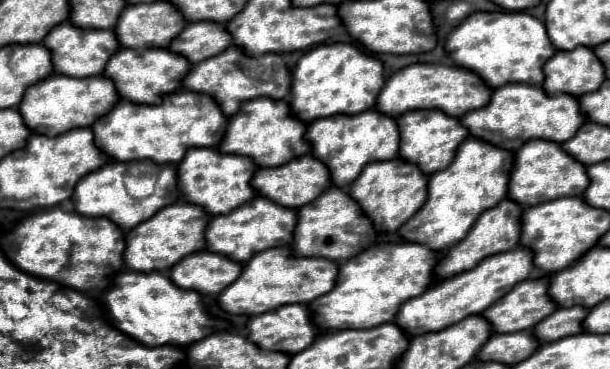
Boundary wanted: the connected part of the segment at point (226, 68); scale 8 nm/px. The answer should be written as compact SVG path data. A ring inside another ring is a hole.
M229 46L229 48L225 48L225 52L191 66L187 76L181 80L181 86L189 92L207 92L209 96L215 96L215 100L219 100L219 108L223 108L223 114L229 118L235 112L239 112L239 106L245 100L259 98L259 96L285 98L289 94L291 76L289 76L289 70L287 70L283 58L279 54L275 54L275 70L273 70L273 60L267 62L267 58L273 58L273 54L263 56L263 58L249 58L241 52L241 48ZM259 64L263 66L263 74L257 74Z

